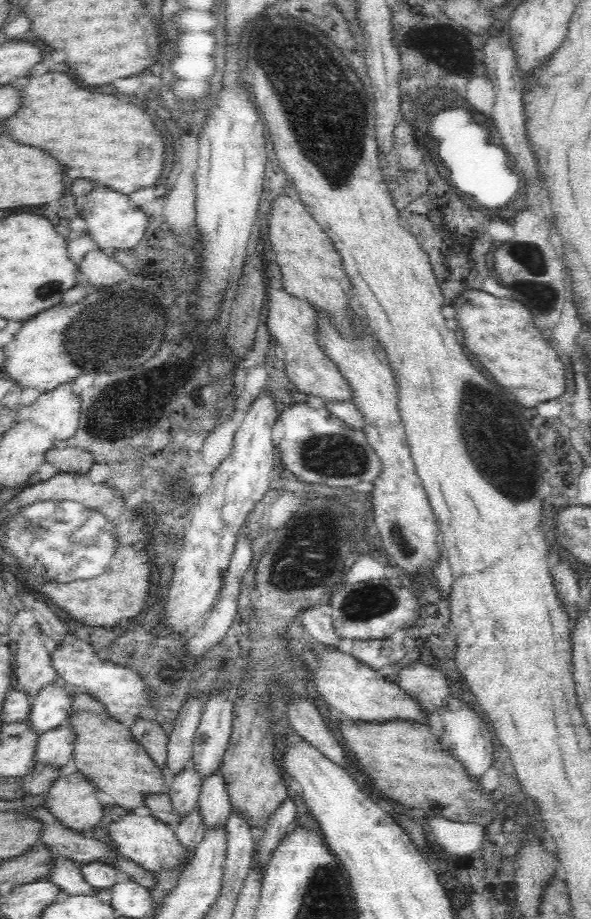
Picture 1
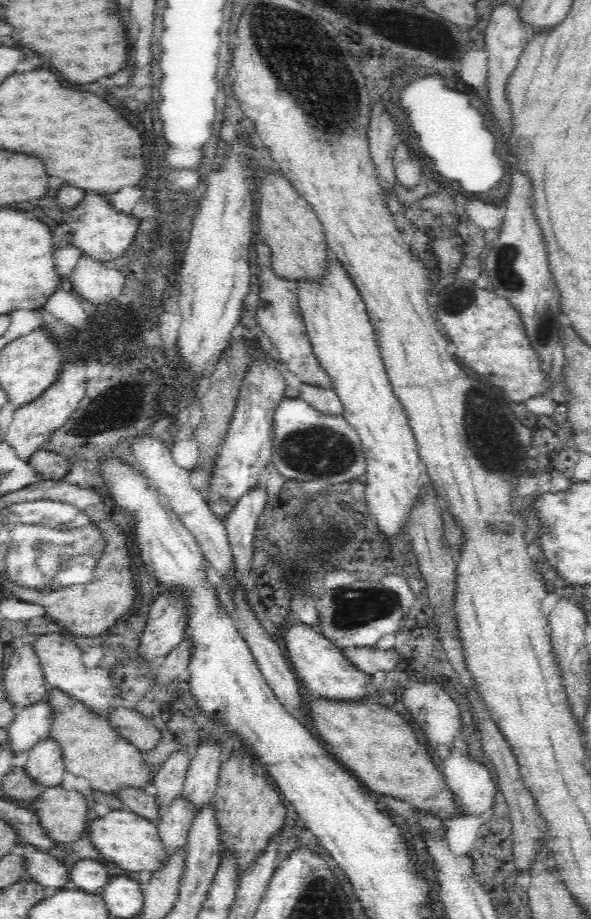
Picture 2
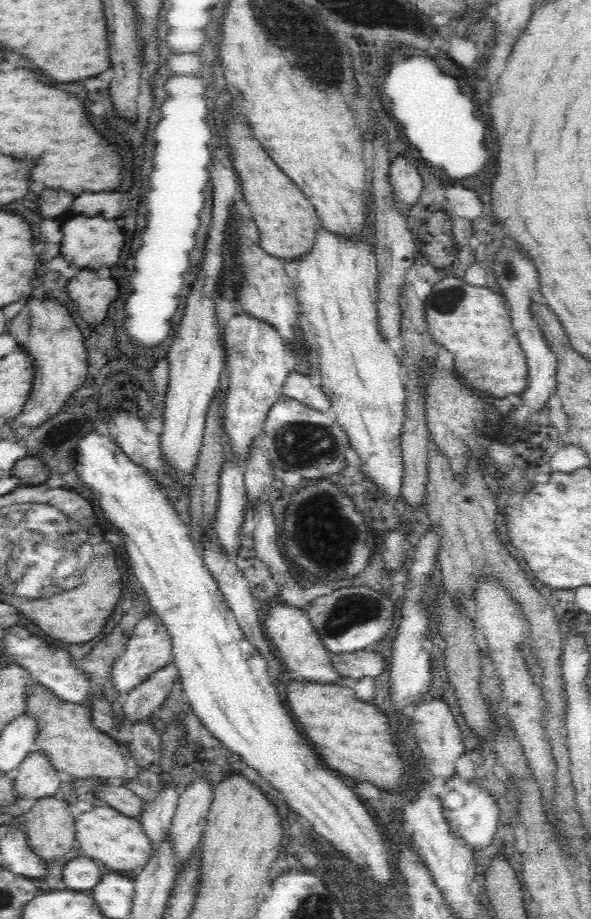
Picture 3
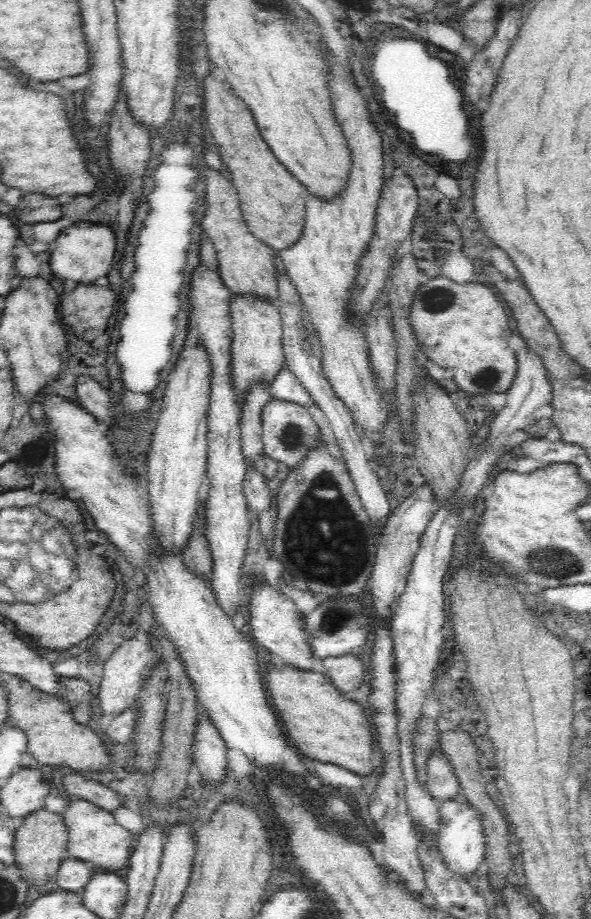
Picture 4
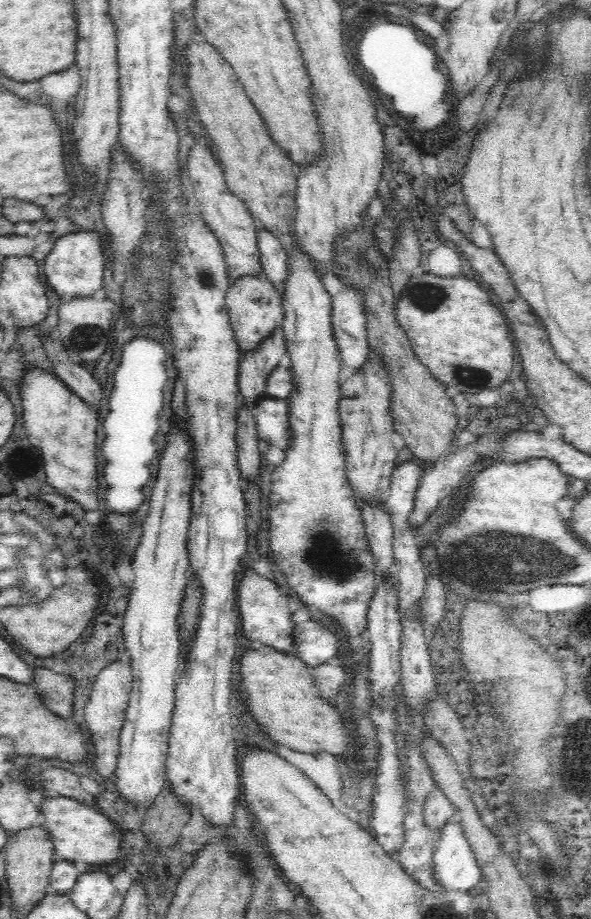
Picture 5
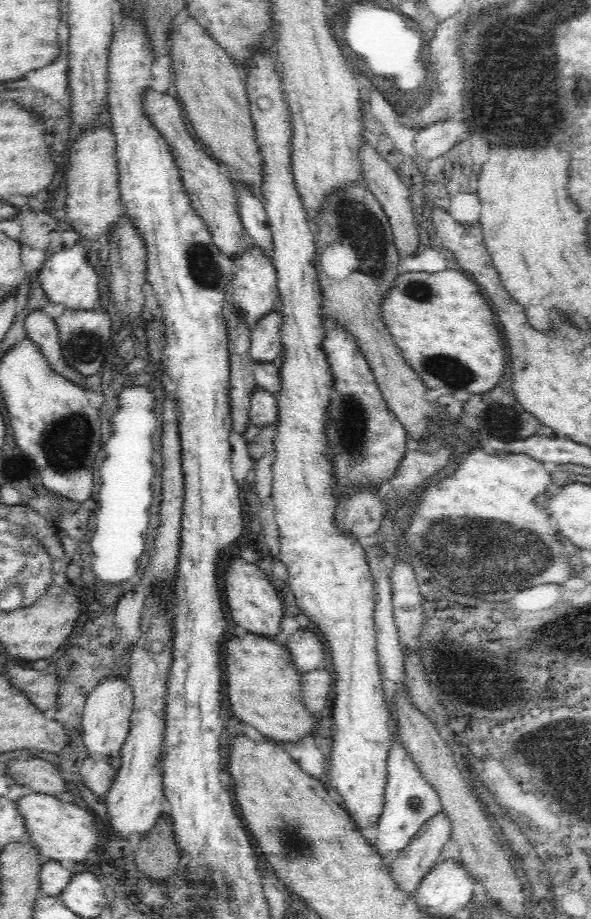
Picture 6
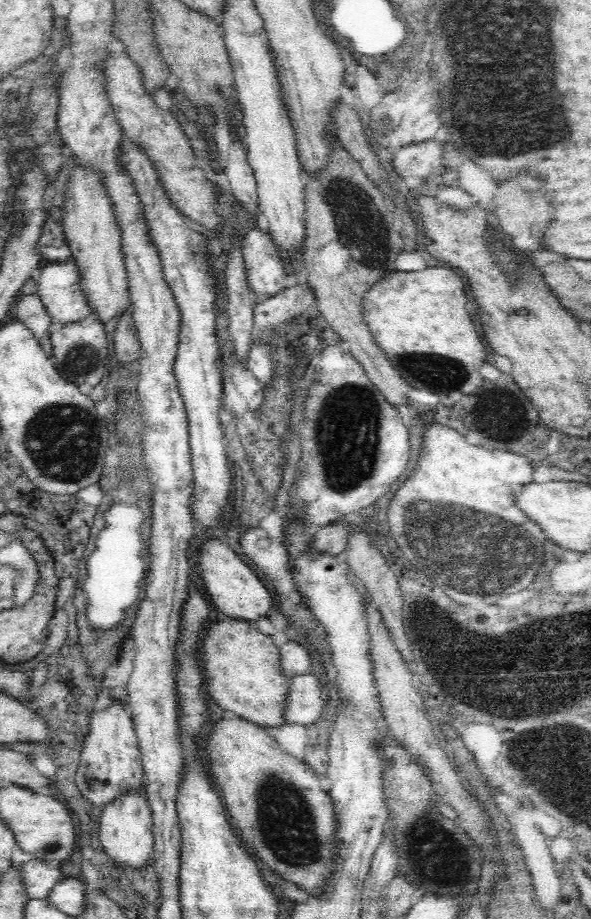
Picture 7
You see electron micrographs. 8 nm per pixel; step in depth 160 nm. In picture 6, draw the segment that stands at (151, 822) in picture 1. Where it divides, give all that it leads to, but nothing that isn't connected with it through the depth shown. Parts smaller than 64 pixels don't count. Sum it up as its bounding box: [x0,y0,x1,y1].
[16,793,100,862]

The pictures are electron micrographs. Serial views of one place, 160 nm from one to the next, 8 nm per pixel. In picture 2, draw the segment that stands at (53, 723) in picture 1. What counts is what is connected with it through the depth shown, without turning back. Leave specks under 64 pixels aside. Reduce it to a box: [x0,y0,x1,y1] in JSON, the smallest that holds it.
[6,701,52,756]

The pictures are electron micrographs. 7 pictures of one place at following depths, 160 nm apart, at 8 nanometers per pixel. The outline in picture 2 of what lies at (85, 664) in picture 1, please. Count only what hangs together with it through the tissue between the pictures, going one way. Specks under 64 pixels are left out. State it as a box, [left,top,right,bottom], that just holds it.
[32,633,116,718]

